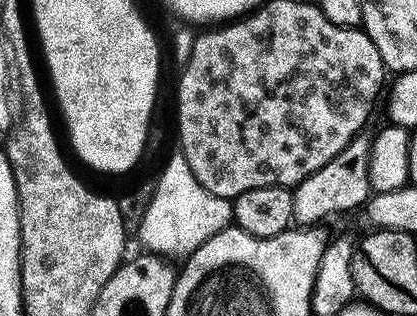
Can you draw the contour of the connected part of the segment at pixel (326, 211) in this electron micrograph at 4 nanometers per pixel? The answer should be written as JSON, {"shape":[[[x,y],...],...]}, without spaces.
{"shape":[[[357,138],[329,166],[294,189],[294,223],[303,228],[313,228],[336,213],[351,212],[359,207],[362,209],[373,194],[369,172],[371,154],[370,143]]]}

